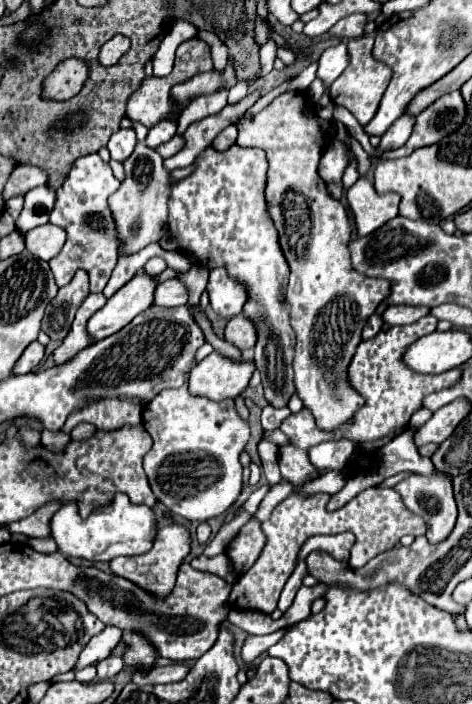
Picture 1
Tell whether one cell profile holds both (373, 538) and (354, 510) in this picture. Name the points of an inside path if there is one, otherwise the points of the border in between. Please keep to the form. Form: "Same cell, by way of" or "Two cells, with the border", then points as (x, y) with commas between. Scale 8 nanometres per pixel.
Same cell, by way of (370, 521)

